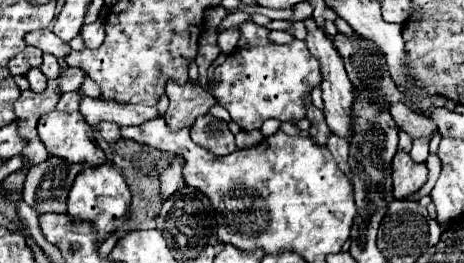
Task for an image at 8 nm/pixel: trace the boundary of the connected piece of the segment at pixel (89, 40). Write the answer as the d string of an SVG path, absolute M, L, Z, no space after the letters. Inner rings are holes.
M96 20L92 24L84 24L80 32L86 48L98 48L104 42L104 22Z

